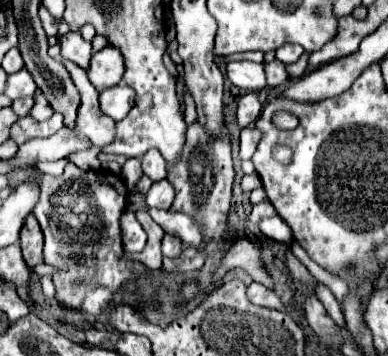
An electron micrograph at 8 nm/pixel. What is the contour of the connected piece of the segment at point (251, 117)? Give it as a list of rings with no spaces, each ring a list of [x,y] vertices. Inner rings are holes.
[[[246,92],[240,102],[238,102],[238,124],[240,128],[246,128],[250,126],[258,116],[260,116],[260,110],[262,110],[262,104],[258,100],[258,92]]]

